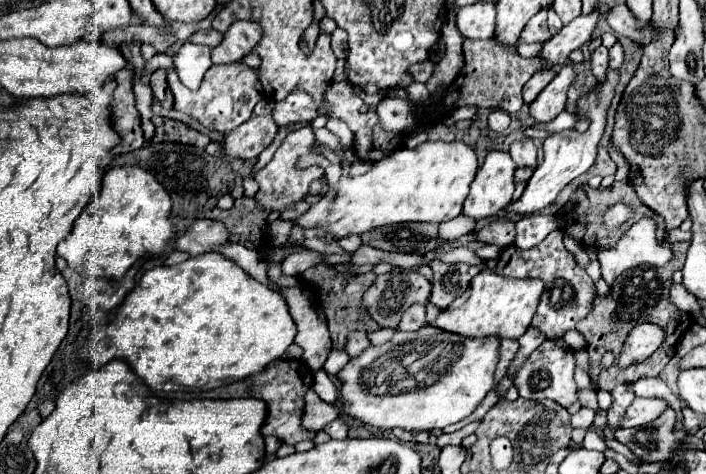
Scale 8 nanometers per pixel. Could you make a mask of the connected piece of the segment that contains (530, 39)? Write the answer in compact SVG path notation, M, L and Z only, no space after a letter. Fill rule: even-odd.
M541 9L523 29L519 43L545 43L551 39L549 27L547 27L547 9Z

